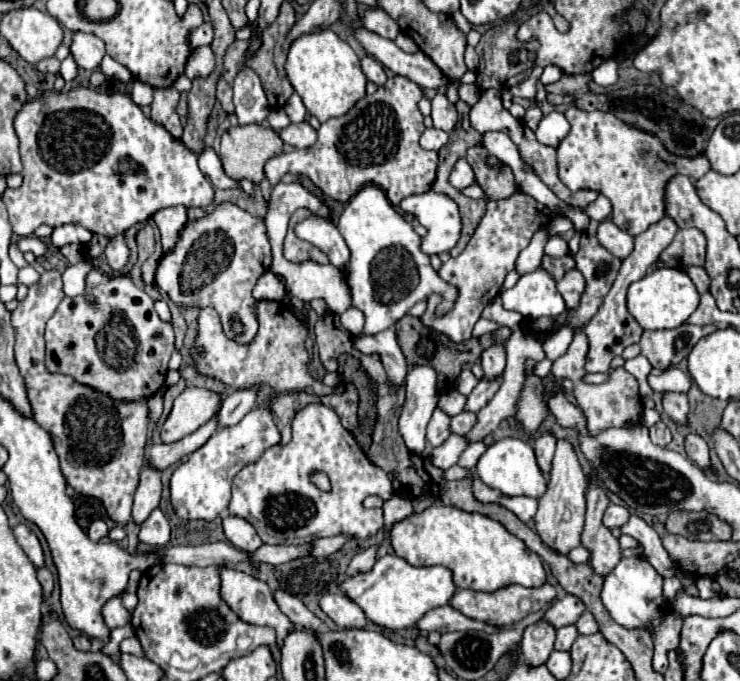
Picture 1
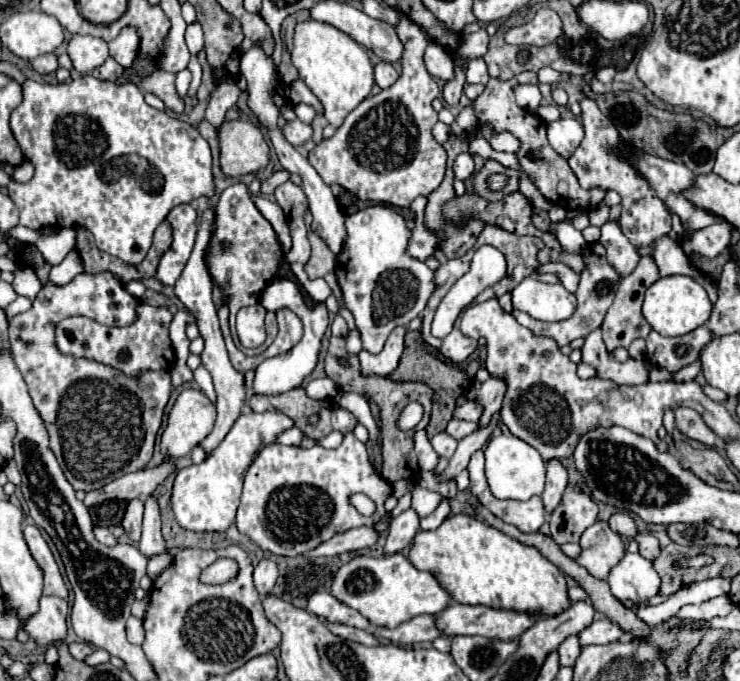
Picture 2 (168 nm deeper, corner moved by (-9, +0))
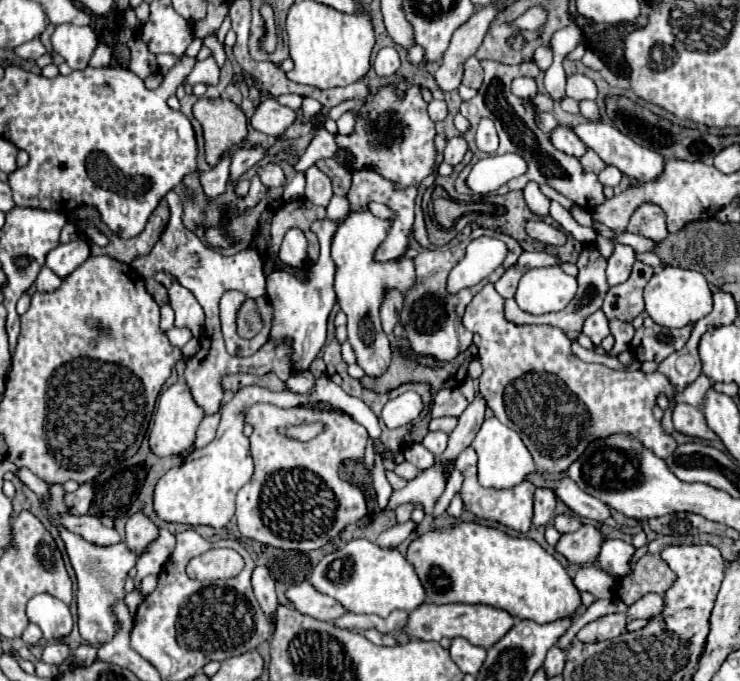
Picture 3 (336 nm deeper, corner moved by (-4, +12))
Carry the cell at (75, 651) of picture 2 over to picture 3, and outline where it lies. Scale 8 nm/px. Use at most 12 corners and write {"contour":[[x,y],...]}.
{"contour":[[64,642],[48,644],[42,662],[62,664],[70,650]]}

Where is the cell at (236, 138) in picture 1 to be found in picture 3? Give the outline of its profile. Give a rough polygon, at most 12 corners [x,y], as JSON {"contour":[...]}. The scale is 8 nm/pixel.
{"contour":[[198,98],[206,162],[248,134],[246,116],[230,100]]}

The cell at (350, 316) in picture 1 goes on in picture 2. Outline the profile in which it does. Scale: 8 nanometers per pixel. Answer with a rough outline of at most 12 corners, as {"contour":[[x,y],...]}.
{"contour":[[357,328],[347,336],[347,350],[359,354],[363,348]]}

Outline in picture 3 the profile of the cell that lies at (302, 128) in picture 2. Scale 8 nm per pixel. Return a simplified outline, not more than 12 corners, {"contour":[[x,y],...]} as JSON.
{"contour":[[278,100],[260,102],[250,126],[280,136],[296,120]]}

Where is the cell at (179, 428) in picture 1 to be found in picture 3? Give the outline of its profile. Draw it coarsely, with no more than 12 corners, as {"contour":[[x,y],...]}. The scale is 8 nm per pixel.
{"contour":[[184,382],[158,398],[152,454],[190,450],[204,412]]}

